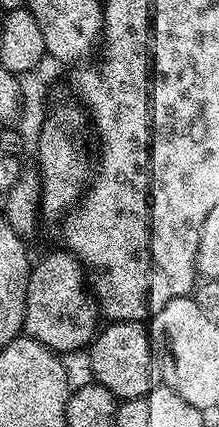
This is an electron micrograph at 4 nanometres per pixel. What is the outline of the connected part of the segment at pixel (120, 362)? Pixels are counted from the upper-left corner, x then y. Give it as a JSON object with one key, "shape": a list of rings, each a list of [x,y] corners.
{"shape":[[[114,321],[105,326],[97,332],[86,353],[88,365],[96,376],[93,377],[95,384],[106,387],[117,399],[124,401],[146,396],[154,387],[152,344],[147,328],[139,321]]]}

